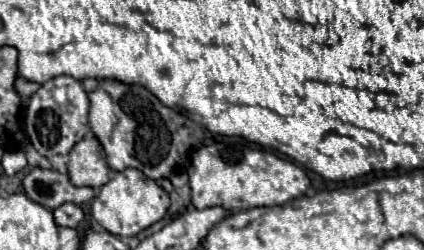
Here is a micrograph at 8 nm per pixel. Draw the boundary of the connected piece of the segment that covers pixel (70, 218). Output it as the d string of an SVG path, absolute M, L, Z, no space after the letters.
M64 203L64 207L58 207L56 211L52 211L52 215L60 227L76 227L84 217L82 209L74 203Z

